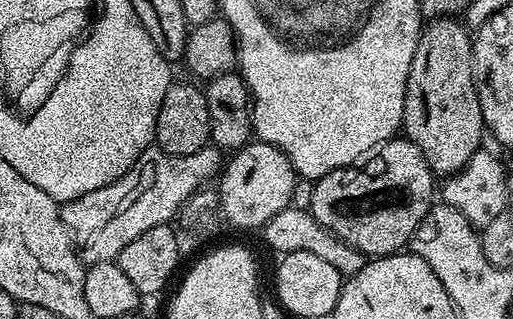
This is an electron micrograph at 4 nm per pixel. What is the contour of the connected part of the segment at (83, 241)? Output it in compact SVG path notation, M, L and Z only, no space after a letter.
M149 147L142 151L142 155L132 164L130 171L114 183L106 187L98 187L98 191L90 191L90 195L82 195L73 201L63 202L60 217L71 233L76 251L85 266L97 265L103 261L115 261L122 247L126 247L126 243L131 243L133 239L138 239L142 231L150 231L150 227L169 224L173 220L171 217L175 213L177 216L189 199L201 192L203 185L200 184L210 180L212 176L213 180L221 169L222 153L215 147L205 147L199 149L194 155L178 155L177 157L163 153L158 147Z

